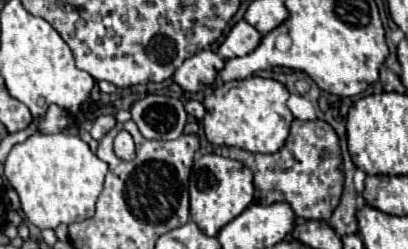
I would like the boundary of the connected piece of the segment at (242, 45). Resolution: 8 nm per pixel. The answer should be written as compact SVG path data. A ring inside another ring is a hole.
M239 20L229 30L225 40L219 44L217 54L227 60L237 58L237 56L245 56L245 54L253 52L253 48L257 48L259 42L261 42L261 34L251 24L245 24L245 20Z

